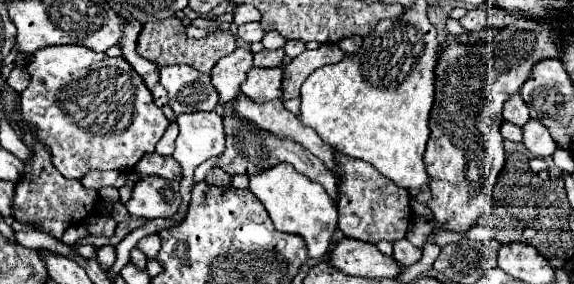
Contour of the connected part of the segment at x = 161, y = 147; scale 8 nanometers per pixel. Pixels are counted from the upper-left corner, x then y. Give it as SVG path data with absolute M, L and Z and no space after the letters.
M168 123L166 133L162 135L162 139L156 145L156 153L160 153L160 155L172 155L176 137L178 137L178 125L176 123Z

